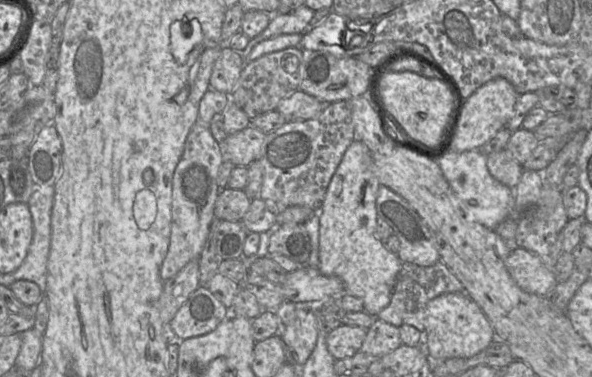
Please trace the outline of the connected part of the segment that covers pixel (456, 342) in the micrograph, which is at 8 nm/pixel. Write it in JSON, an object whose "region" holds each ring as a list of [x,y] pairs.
{"region":[[[465,292],[442,294],[426,305],[423,348],[432,361],[473,357],[487,348],[495,338],[486,315]]]}

